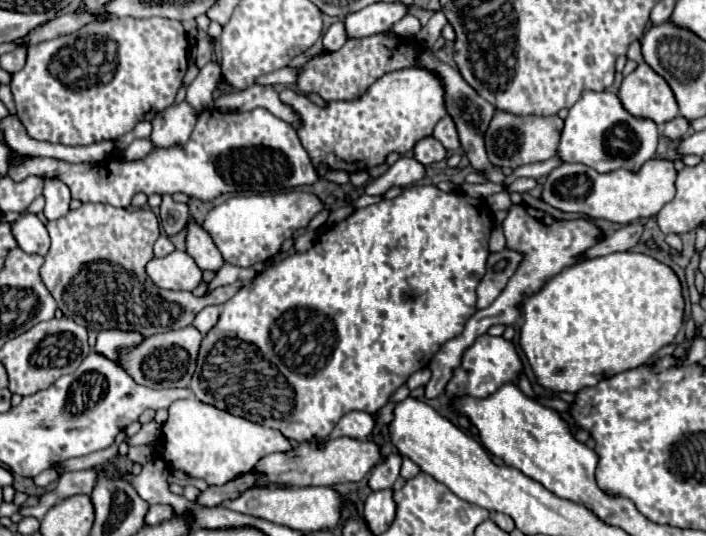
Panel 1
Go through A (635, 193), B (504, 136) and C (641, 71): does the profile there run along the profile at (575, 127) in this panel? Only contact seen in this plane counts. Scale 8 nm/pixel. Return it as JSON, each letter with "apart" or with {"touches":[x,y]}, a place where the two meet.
{"A":{"touches":[607,171]},"B":{"touches":[560,137]},"C":{"touches":[632,113]}}

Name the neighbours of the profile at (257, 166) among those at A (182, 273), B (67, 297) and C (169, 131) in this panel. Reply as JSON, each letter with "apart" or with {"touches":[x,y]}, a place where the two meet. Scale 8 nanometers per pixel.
{"A":"apart","B":{"touches":[107,203]},"C":{"touches":[180,143]}}

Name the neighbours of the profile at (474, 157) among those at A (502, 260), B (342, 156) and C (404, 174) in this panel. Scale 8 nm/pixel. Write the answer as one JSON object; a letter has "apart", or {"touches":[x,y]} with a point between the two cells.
{"A":"apart","B":{"touches":[441,82]},"C":"apart"}

